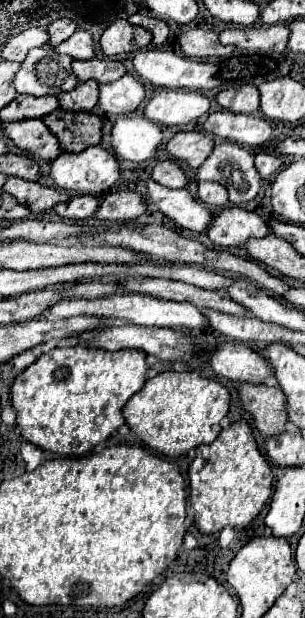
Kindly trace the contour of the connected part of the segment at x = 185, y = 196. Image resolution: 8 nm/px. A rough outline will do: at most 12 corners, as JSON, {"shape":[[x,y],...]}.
{"shape":[[146,181],[148,199],[178,227],[204,233],[214,209],[188,189]]}

